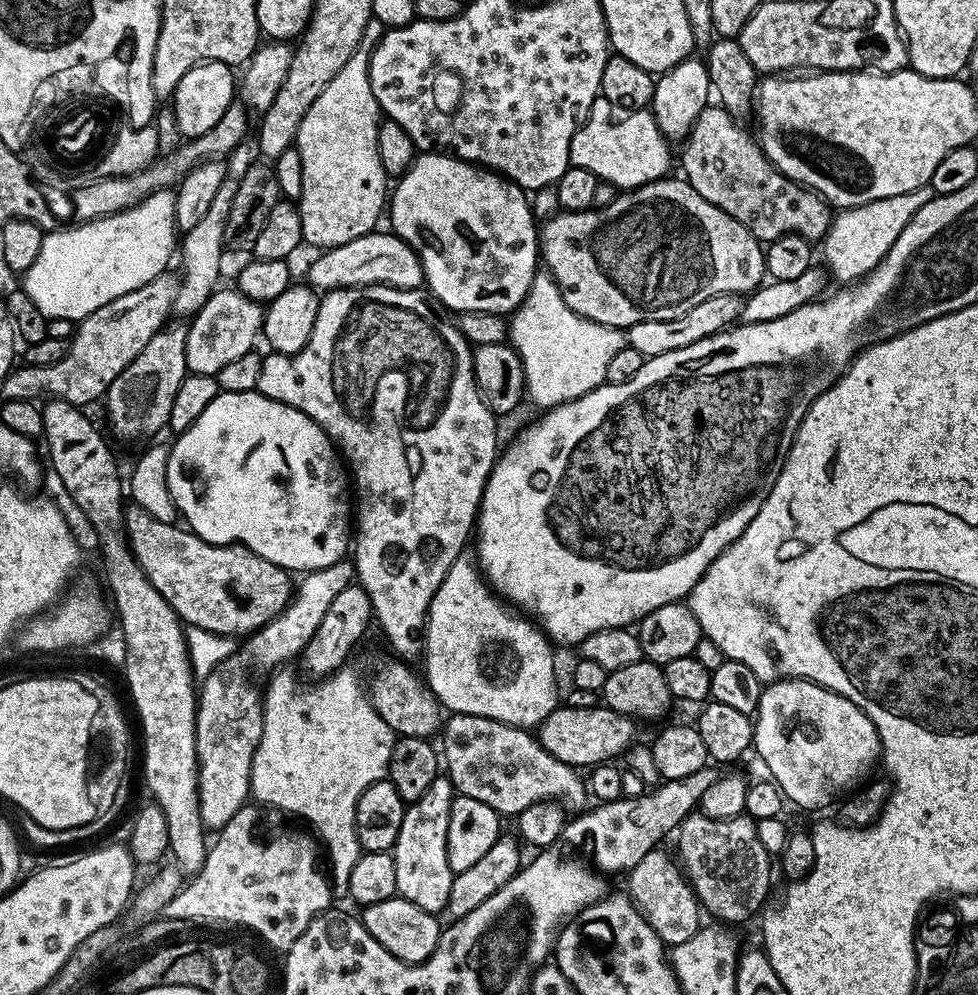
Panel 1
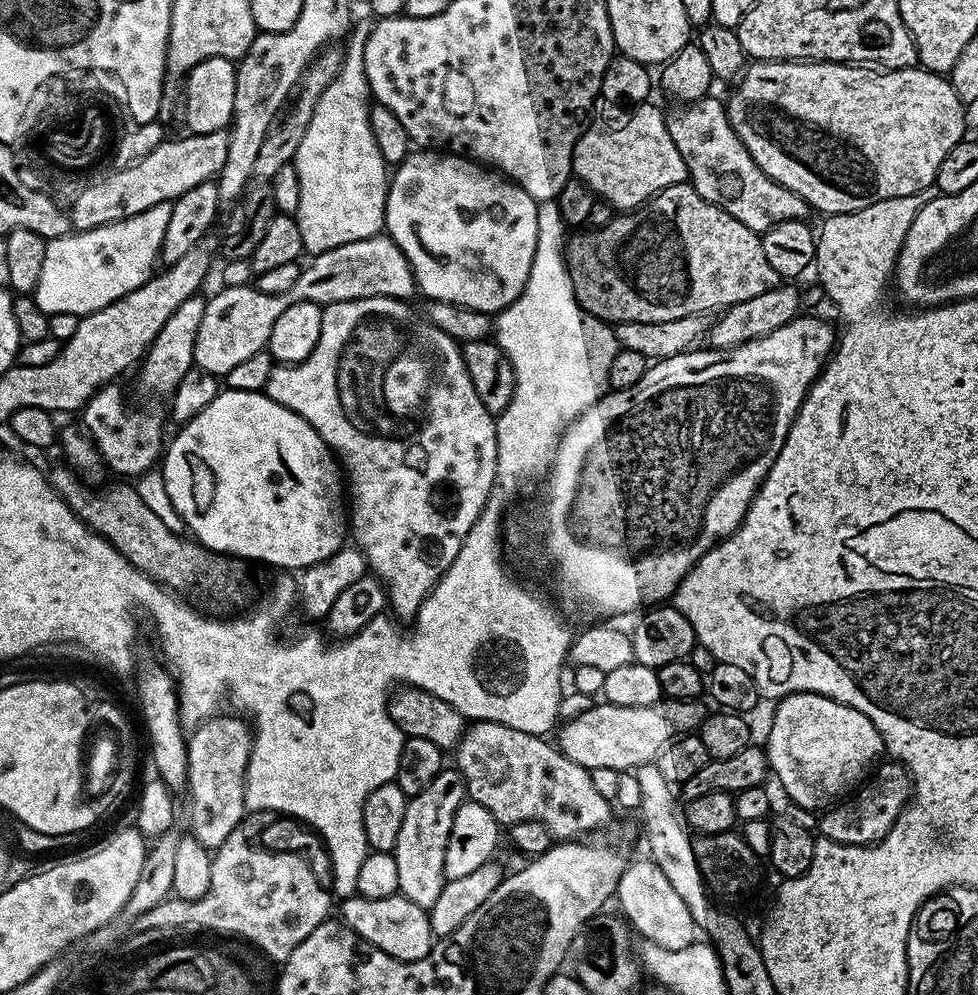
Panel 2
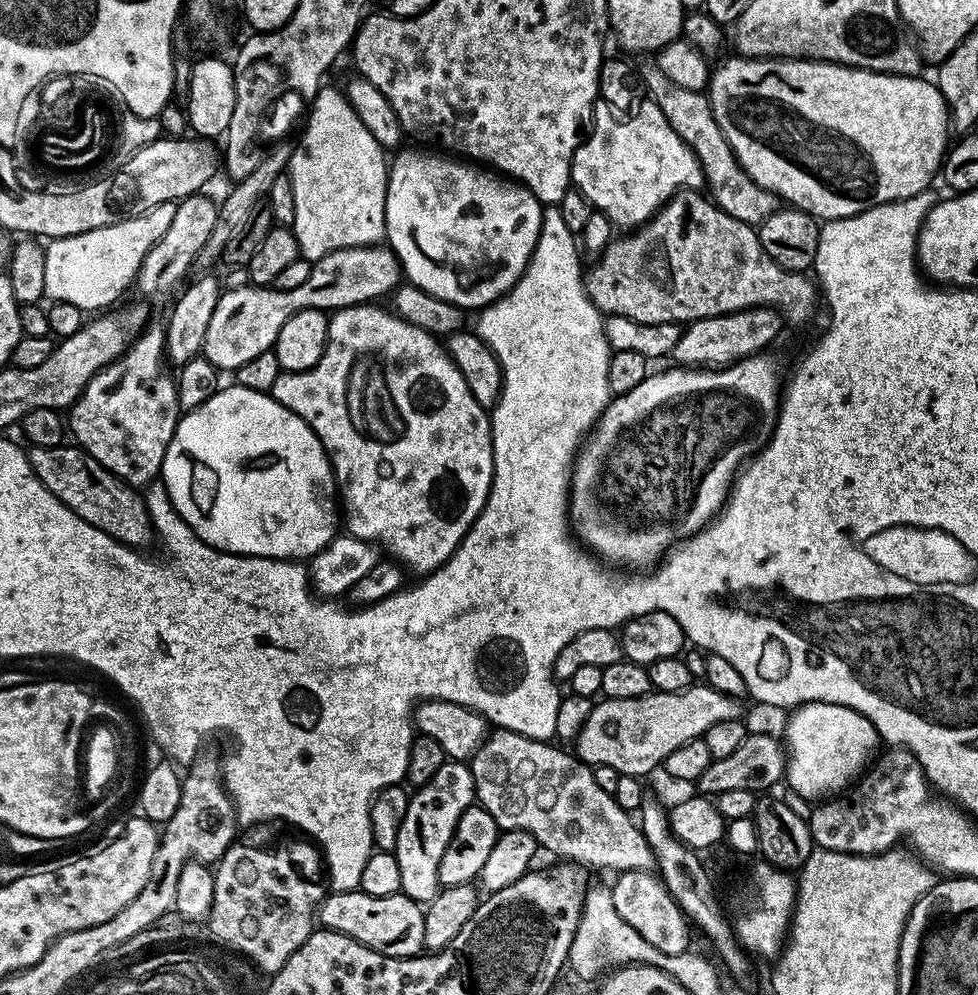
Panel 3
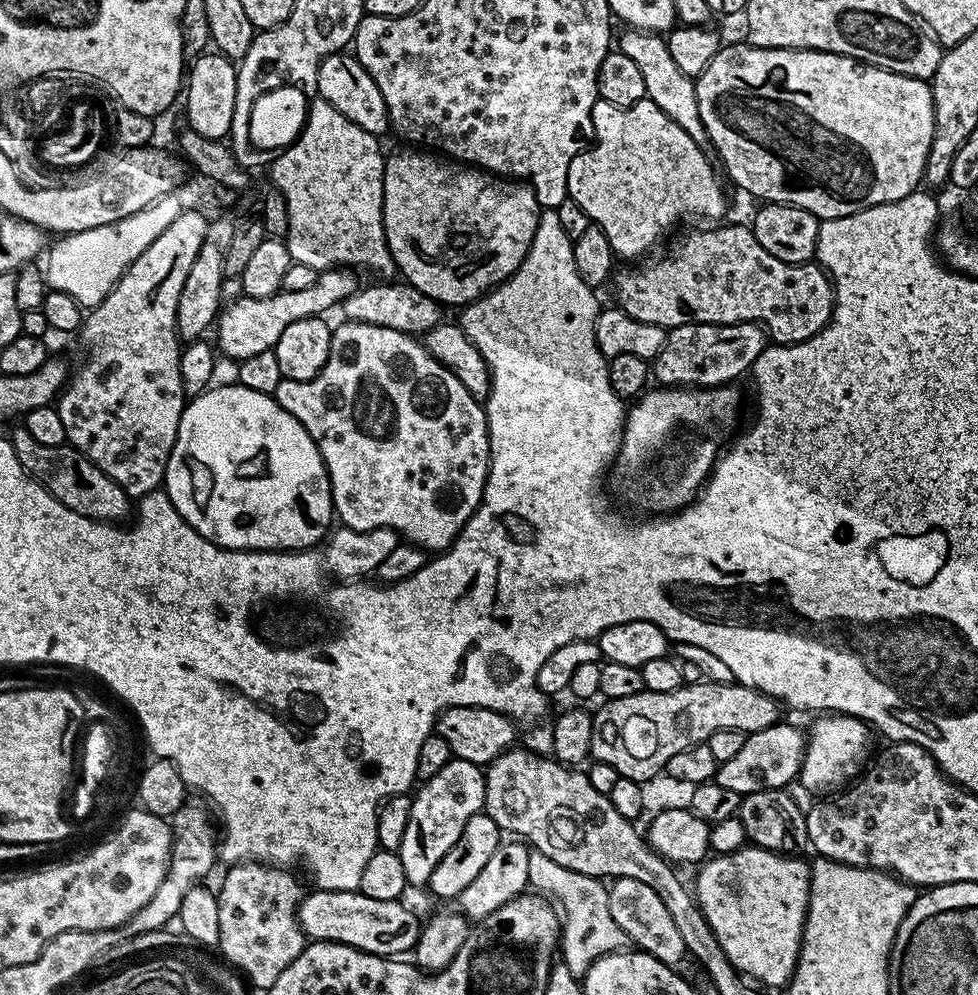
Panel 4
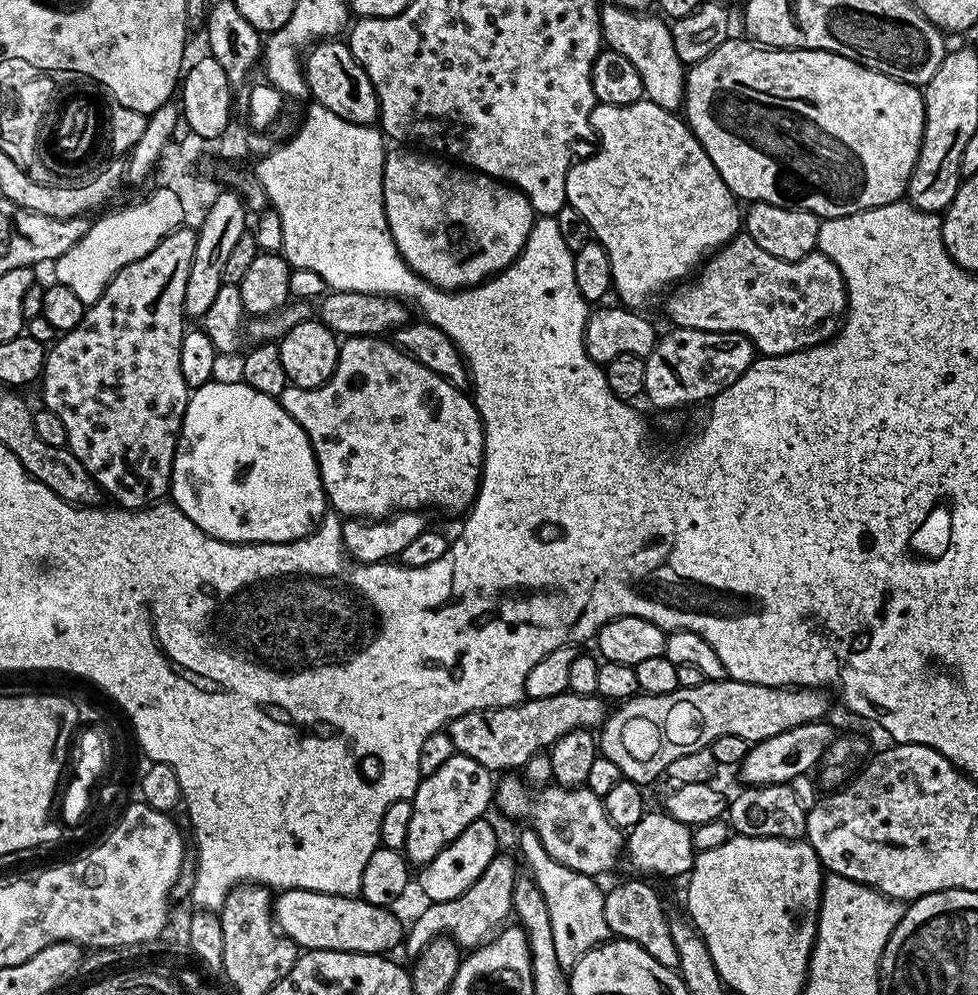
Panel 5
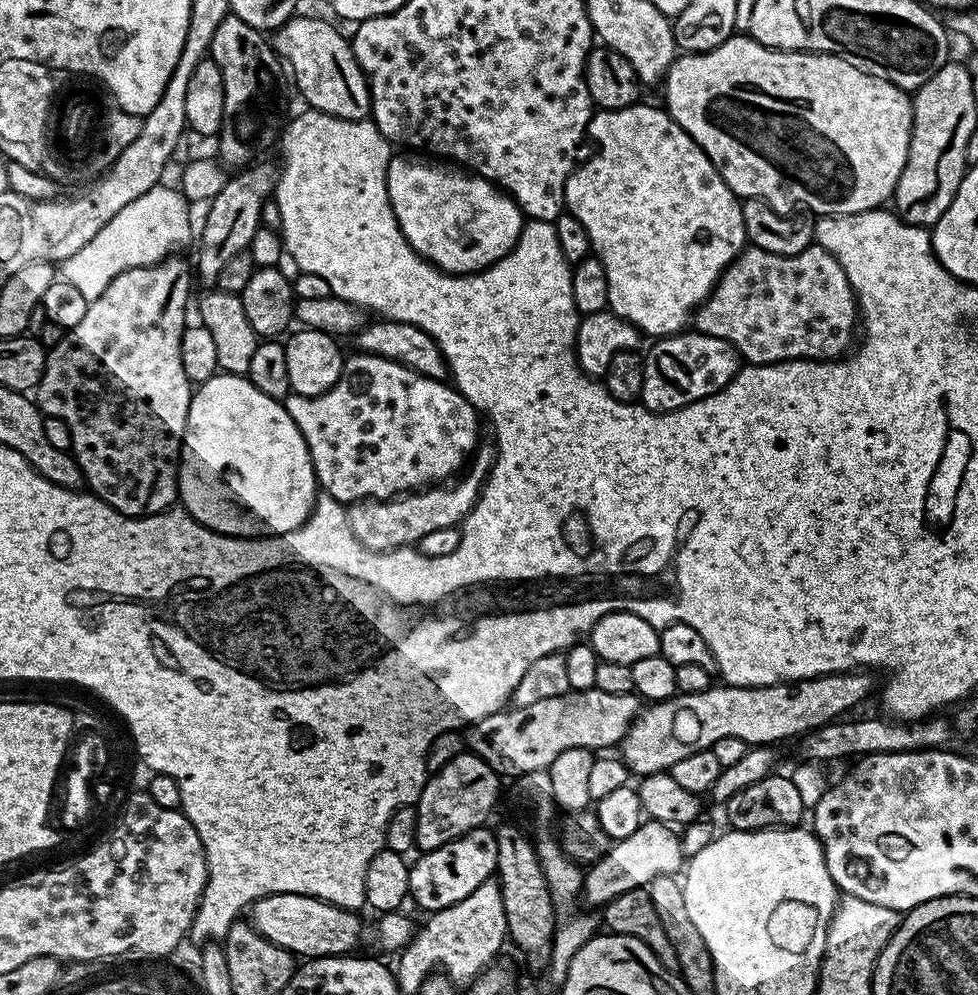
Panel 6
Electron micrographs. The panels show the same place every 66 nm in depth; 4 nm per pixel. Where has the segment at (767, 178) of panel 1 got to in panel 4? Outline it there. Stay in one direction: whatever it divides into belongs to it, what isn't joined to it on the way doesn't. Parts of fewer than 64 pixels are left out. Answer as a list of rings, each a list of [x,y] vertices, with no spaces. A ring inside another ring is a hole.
[[[624,30],[624,33],[621,36],[619,33],[618,36],[618,51],[626,54],[626,58],[634,58],[634,63],[642,73],[642,79],[646,81],[647,99],[652,100],[654,106],[658,106],[658,110],[666,114],[666,118],[678,122],[678,126],[682,126],[682,130],[686,130],[686,134],[690,134],[690,138],[694,138],[696,144],[707,145],[708,135],[704,132],[698,114],[696,81],[693,77],[682,74],[682,70],[678,70],[678,65],[674,63],[674,57],[668,49],[667,39],[654,32]]]

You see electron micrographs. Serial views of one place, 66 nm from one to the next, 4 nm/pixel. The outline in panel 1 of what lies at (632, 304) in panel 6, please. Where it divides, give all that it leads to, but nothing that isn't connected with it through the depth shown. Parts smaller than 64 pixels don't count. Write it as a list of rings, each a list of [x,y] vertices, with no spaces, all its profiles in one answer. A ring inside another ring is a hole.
[[[598,98],[592,103],[588,119],[580,125],[570,142],[568,155],[571,167],[590,170],[605,185],[613,184],[616,190],[641,188],[651,180],[663,180],[669,175],[668,167],[674,156],[668,153],[669,141],[660,135],[660,128],[651,111],[627,110],[616,114],[610,101]]]

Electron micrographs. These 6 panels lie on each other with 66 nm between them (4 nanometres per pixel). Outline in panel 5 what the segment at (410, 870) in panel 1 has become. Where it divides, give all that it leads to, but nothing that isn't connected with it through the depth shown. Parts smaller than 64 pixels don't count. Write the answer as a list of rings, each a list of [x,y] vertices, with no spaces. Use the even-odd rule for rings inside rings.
[[[459,754],[438,766],[434,774],[423,777],[412,795],[410,831],[406,834],[404,852],[413,865],[429,864],[470,822],[481,819],[494,800],[494,776],[488,769]]]

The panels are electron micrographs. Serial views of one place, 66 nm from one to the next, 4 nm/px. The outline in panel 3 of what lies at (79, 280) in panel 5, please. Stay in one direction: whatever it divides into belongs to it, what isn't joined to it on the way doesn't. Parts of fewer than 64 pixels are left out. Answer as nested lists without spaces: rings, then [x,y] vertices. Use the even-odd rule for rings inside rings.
[[[167,200],[154,210],[141,216],[126,218],[114,226],[102,226],[86,234],[67,236],[61,240],[48,240],[46,254],[45,297],[52,302],[70,302],[85,314],[96,314],[108,310],[116,299],[129,287],[135,285],[146,254],[166,234],[174,218],[176,204]],[[113,303],[113,304],[112,304]]]

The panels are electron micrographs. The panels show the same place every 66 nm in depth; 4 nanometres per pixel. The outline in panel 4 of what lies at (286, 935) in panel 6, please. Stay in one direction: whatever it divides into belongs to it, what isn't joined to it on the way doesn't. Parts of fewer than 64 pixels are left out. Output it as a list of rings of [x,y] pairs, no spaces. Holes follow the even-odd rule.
[[[312,890],[300,902],[300,929],[309,941],[338,942],[354,946],[375,956],[400,958],[416,947],[422,927],[416,917],[400,900],[366,898],[358,890]]]

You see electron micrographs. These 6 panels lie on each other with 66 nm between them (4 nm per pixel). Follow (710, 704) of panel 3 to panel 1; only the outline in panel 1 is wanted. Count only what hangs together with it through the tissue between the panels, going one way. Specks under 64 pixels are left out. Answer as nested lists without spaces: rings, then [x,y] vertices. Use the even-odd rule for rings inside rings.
[[[558,706],[538,725],[538,739],[547,752],[558,758],[558,762],[566,762],[577,770],[584,770],[584,767],[587,769],[589,766],[615,761],[615,756],[623,757],[637,743],[636,728],[637,725],[629,716],[603,706]]]

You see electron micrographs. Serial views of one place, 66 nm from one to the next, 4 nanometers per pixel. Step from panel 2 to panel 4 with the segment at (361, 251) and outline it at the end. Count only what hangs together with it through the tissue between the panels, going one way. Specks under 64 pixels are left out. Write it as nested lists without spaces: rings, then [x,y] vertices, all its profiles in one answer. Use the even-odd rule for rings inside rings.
[[[347,266],[325,268],[317,275],[314,286],[306,286],[302,290],[281,290],[270,298],[250,298],[245,295],[237,297],[221,311],[214,328],[218,348],[220,343],[219,351],[224,351],[233,362],[251,358],[253,354],[273,351],[278,338],[282,338],[286,331],[286,326],[298,322],[298,318],[324,316],[332,307],[335,309],[350,298],[358,289],[356,276],[357,273]]]

